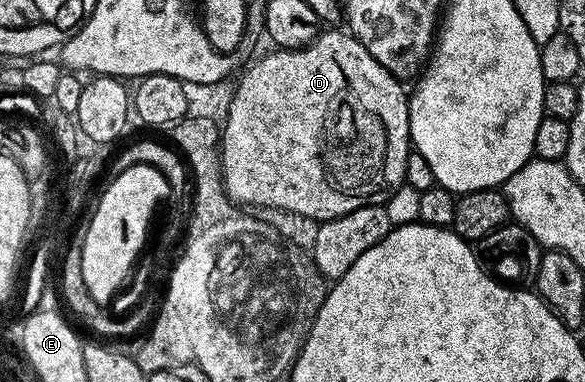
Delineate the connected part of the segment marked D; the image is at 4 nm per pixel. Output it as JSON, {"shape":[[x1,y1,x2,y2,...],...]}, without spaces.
{"shape":[[326,29,318,35,318,37,311,41,306,47,296,48,294,50,275,49,269,54,255,58,254,64,247,69,242,75,242,80,237,80,234,96,227,109,224,122,221,124,221,172,222,185,225,188,226,194,235,204,251,203,254,207,271,207,274,211,287,211,290,215,303,215,306,219,314,219,316,223,323,223,328,220,334,220,336,217,346,216,350,212,354,212,358,208,381,206,390,199,392,193,400,186,405,184,406,166,412,154,412,144,410,142,410,101,408,98,408,91,405,91,403,84,392,73,388,73,388,69,384,69,384,65,380,65,380,61,376,61,376,57,372,57,372,53,368,53,368,49,364,49,364,45,360,45,360,41,354,38,353,35,347,33,345,30,334,31,338,29]]}

